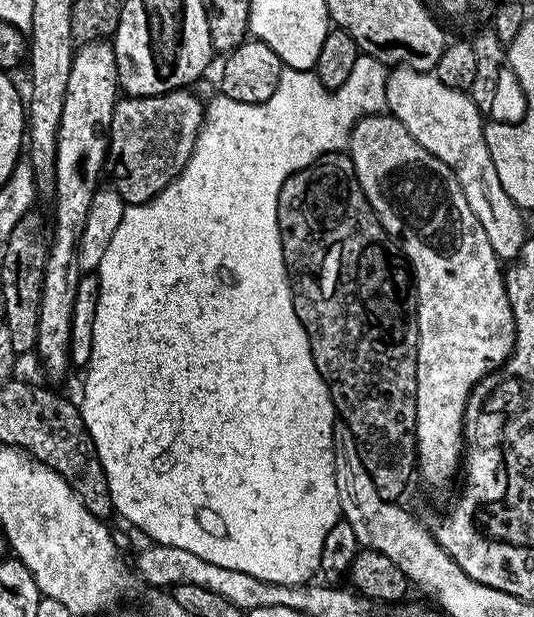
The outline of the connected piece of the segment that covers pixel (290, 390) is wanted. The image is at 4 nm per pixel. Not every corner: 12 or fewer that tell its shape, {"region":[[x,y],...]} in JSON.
{"region":[[223,95],[102,255],[78,408],[149,542],[303,585],[338,414],[278,195],[387,110]]}

